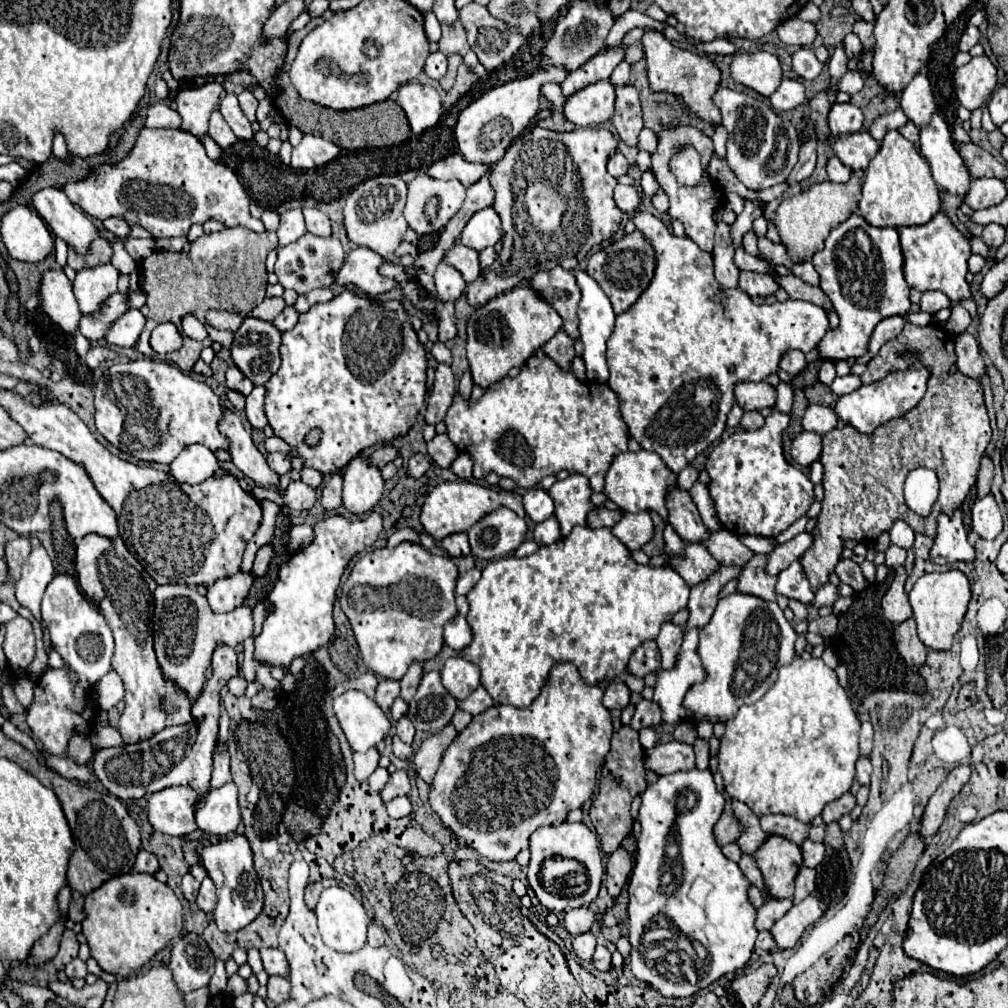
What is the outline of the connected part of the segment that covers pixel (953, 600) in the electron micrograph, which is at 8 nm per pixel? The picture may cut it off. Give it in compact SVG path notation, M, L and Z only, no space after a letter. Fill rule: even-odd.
M953 569L945 573L923 575L909 591L909 603L913 607L913 619L917 623L919 639L929 649L935 649L935 651L951 649L953 635L961 627L969 599L971 599L971 585L969 585L969 579L961 571Z

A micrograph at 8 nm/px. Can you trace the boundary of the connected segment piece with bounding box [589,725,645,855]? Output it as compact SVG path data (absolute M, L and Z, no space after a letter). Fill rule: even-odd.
M623 725L619 731L613 733L611 751L607 753L605 763L603 763L603 771L601 771L599 795L593 799L591 809L589 809L589 817L591 817L595 829L597 829L599 837L601 837L601 849L607 855L613 853L621 845L621 841L625 839L625 835L633 827L633 819L631 819L629 809L631 809L633 797L639 793L637 781L641 779L641 775L645 777L641 757L643 757L643 747L639 743L639 733L637 731Z

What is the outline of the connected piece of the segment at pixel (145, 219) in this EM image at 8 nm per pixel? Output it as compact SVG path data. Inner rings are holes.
M144 127L139 133L139 139L131 153L119 161L117 165L101 165L95 169L87 179L77 183L65 185L65 195L73 205L79 205L87 215L103 221L107 217L119 217L125 219L129 225L141 225L145 227L155 239L157 237L185 237L189 233L189 227L199 223L203 225L209 219L221 221L225 227L247 227L257 233L265 231L260 219L253 219L249 213L251 197L245 193L245 187L241 185L239 177L227 169L221 163L213 163L203 143L193 137L191 133L185 133L181 129L149 129Z

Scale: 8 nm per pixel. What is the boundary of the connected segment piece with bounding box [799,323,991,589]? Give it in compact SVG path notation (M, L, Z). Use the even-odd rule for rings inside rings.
M905 323L903 331L895 339L887 341L881 347L879 355L869 361L867 371L861 375L861 383L863 385L875 383L875 381L883 379L885 375L889 375L891 371L907 369L915 359L919 359L923 365L931 365L931 377L927 381L927 393L921 399L921 403L917 407L913 407L907 415L879 425L871 435L861 435L851 425L845 425L843 429L833 429L827 435L823 435L823 441L821 441L823 449L819 455L819 463L823 465L825 497L821 501L821 513L819 513L817 525L813 529L813 545L799 559L799 563L805 569L807 579L811 583L811 589L817 589L819 585L829 581L829 573L839 563L845 539L853 539L857 543L873 543L881 533L891 531L893 523L899 519L909 523L909 527L915 533L925 533L927 537L935 537L939 513L953 515L957 505L961 505L965 501L967 493L971 491L971 485L975 483L975 477L977 477L979 461L981 461L981 457L983 457L983 453L991 441L991 425L989 425L989 417L987 417L985 403L983 403L981 383L977 379L965 377L961 373L949 375L949 367L955 365L955 349L953 347L955 347L953 335L949 331L945 331L943 327L937 327L937 325L917 327L917 325ZM905 349L915 349L915 351L919 351L919 355L911 357L911 359L903 359L901 351L905 351ZM915 467L927 467L927 469L935 471L935 475L939 477L939 483L941 483L939 499L937 499L929 517L921 517L921 515L911 513L909 507L905 505L905 499L903 499L905 477Z

